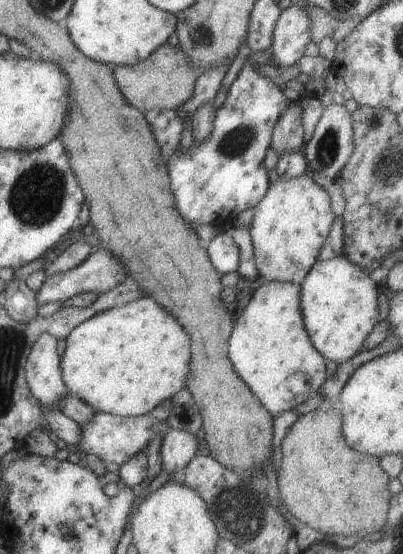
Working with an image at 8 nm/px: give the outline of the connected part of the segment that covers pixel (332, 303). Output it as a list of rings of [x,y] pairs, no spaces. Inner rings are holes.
[[[337,255],[328,260],[317,260],[312,266],[311,269],[307,272],[307,275],[303,278],[303,281],[300,283],[300,308],[301,315],[304,321],[304,328],[308,333],[309,339],[313,344],[313,347],[324,357],[326,361],[334,361],[335,363],[341,363],[350,357],[353,357],[357,352],[360,351],[360,348],[363,346],[364,339],[370,334],[373,326],[378,322],[377,321],[377,287],[369,278],[369,273],[364,269],[361,269],[358,265],[355,265],[352,261],[349,261],[343,255]]]

